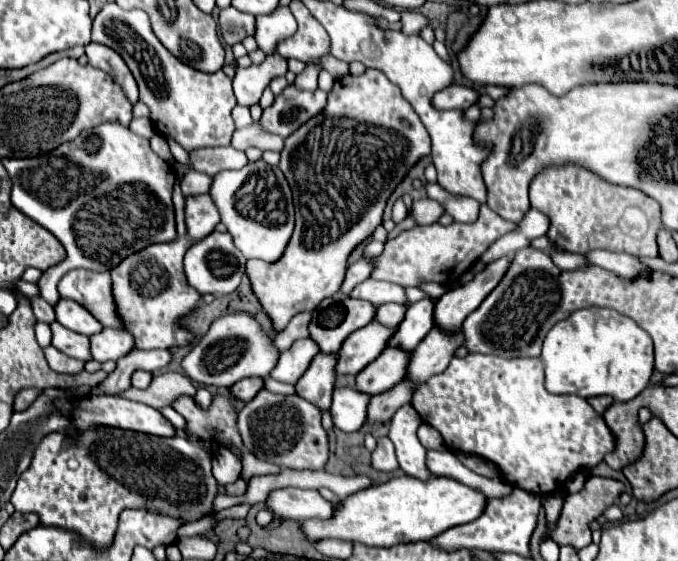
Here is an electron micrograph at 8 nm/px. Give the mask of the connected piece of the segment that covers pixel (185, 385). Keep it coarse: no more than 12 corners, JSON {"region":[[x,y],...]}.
{"region":[[163,373],[143,391],[129,387],[121,397],[155,409],[181,395],[195,397],[187,375]]}

